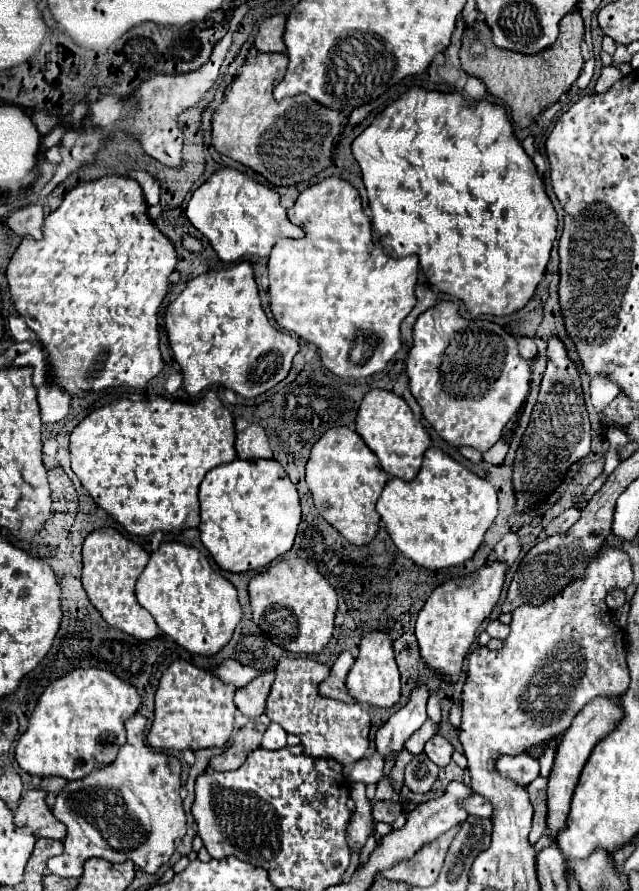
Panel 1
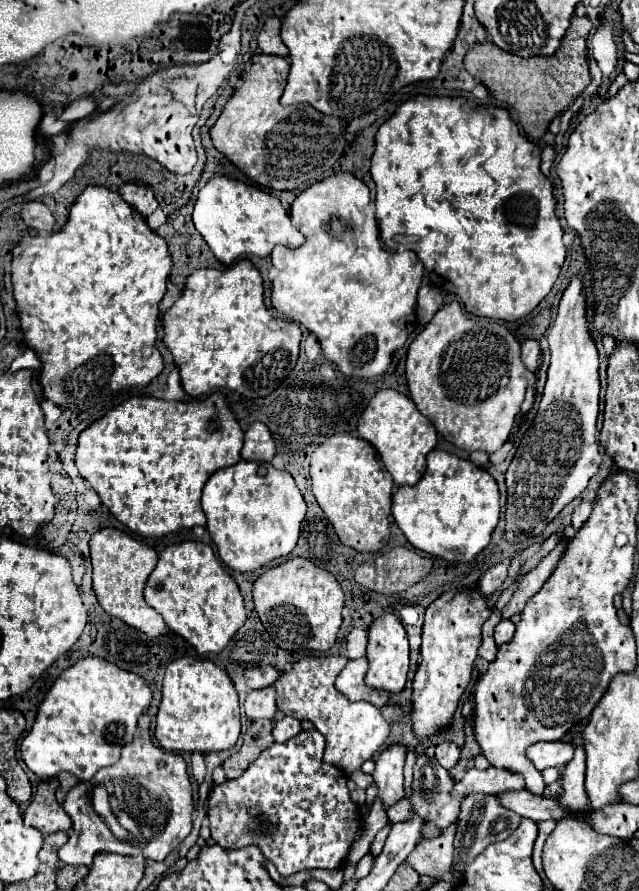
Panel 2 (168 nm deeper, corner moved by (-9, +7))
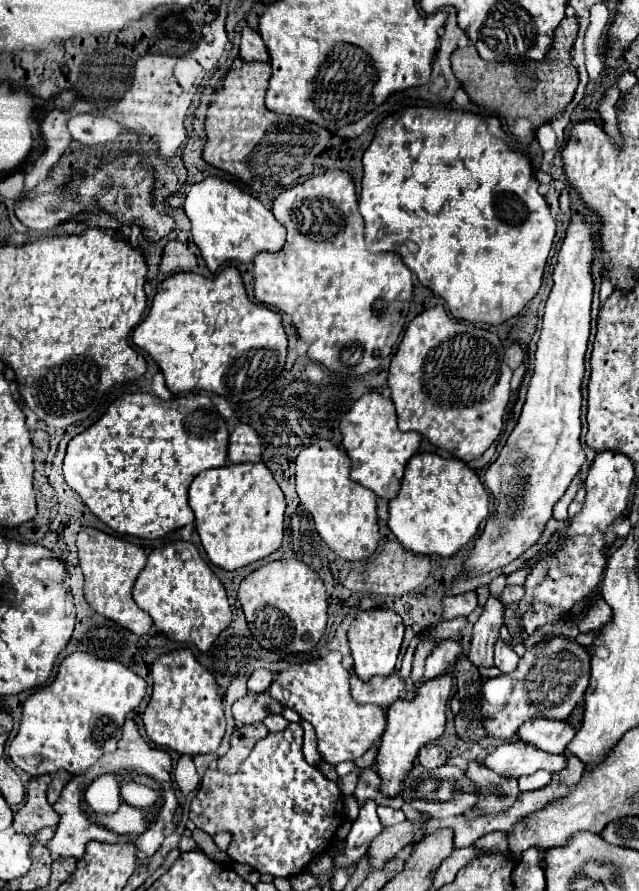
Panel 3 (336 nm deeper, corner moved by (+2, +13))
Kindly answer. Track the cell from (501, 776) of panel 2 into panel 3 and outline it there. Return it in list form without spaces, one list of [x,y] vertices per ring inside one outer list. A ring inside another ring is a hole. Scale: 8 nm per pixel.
[[[510,741],[502,743],[492,753],[488,753],[482,765],[498,775],[520,779],[524,775],[536,773],[538,769],[556,773],[566,767],[566,759],[564,755],[550,755],[540,749],[522,745],[520,741]]]

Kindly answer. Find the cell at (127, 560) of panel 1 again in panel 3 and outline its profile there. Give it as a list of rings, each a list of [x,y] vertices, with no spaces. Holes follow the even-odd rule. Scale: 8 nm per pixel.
[[[82,529],[78,533],[76,545],[78,545],[80,567],[86,579],[84,597],[88,605],[96,613],[120,623],[122,627],[130,629],[136,635],[148,635],[152,629],[152,619],[132,599],[132,585],[147,562],[144,549],[120,537],[112,537],[104,531],[98,531],[98,529]]]

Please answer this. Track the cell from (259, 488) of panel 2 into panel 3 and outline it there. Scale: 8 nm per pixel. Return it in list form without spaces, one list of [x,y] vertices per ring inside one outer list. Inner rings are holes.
[[[228,463],[218,469],[202,471],[190,485],[190,507],[196,515],[196,531],[208,553],[208,559],[226,571],[236,571],[244,565],[260,561],[282,545],[286,499],[272,471],[264,463]]]

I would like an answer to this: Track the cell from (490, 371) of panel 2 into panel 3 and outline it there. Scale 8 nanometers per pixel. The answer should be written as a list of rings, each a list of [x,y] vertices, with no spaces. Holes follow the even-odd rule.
[[[442,305],[416,315],[404,331],[404,339],[392,357],[388,375],[388,387],[392,389],[392,401],[398,411],[398,427],[402,431],[418,431],[430,443],[450,451],[460,461],[468,463],[478,459],[496,441],[504,425],[512,369],[508,369],[502,355],[504,347],[496,333],[450,317]]]

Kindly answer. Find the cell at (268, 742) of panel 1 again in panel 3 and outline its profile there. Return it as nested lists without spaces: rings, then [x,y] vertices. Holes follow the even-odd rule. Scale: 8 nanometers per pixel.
[[[272,715],[272,717],[264,719],[262,723],[268,727],[268,731],[282,731],[282,729],[286,729],[286,725],[288,725],[288,721],[286,721],[282,715]]]

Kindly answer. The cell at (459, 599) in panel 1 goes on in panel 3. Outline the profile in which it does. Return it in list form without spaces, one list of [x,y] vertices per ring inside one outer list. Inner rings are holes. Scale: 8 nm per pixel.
[[[434,637],[420,639],[420,645],[416,647],[414,659],[412,659],[412,671],[406,679],[406,687],[410,691],[414,691],[414,697],[412,699],[400,697],[398,701],[394,701],[388,707],[388,713],[386,713],[388,721],[386,721],[386,731],[380,739],[376,767],[378,767],[378,775],[382,777],[382,789],[390,797],[396,797],[400,793],[400,789],[402,789],[400,781],[412,769],[418,749],[436,741],[444,733],[444,721],[446,721],[444,713],[446,713],[448,697],[452,691],[452,673],[444,673],[434,679],[424,679],[424,661],[426,661],[428,653],[432,653],[434,645],[438,645],[438,641]]]

